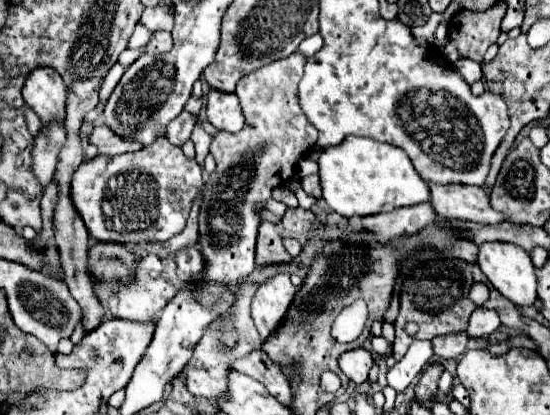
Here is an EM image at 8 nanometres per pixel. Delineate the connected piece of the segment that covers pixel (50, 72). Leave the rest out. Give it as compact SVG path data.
M53 67L33 69L23 83L25 105L29 105L43 123L49 123L51 119L63 121L65 97L67 89L63 77Z

